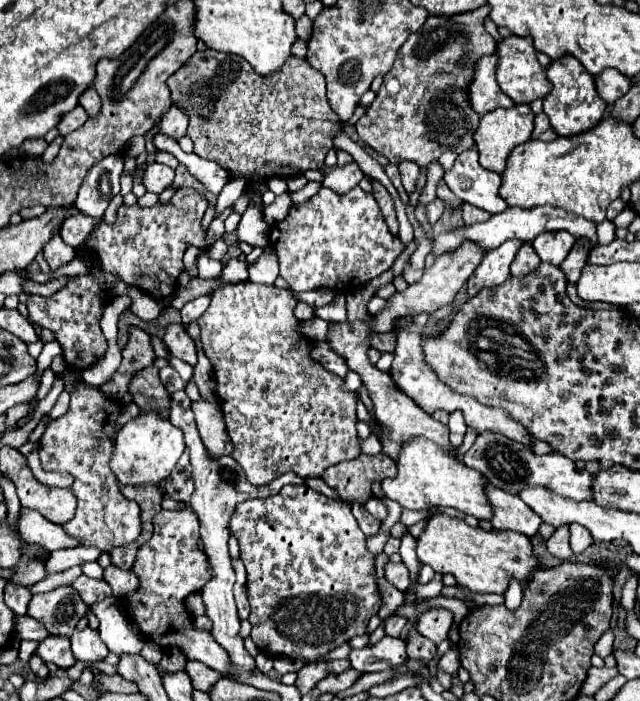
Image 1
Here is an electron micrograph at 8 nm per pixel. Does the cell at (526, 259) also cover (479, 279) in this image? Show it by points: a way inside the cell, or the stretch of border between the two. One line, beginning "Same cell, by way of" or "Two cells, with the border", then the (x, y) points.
Two cells, with the border (512, 276), (510, 270), (511, 265), (513, 264), (513, 261), (516, 259), (517, 251), (520, 251), (520, 248), (524, 245), (524, 242)

